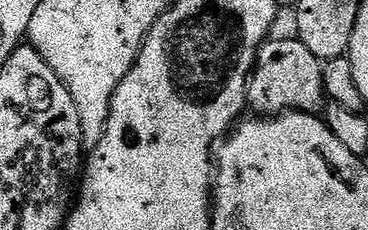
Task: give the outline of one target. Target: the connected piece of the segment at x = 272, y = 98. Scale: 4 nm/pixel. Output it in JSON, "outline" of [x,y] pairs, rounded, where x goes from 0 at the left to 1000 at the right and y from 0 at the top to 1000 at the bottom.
{"outline":[[[785,152],[764,178],[731,170],[709,196],[696,296],[674,339],[674,457],[696,500],[758,500],[774,483],[867,496],[886,457],[878,304],[880,287],[853,222],[802,157]]]}

